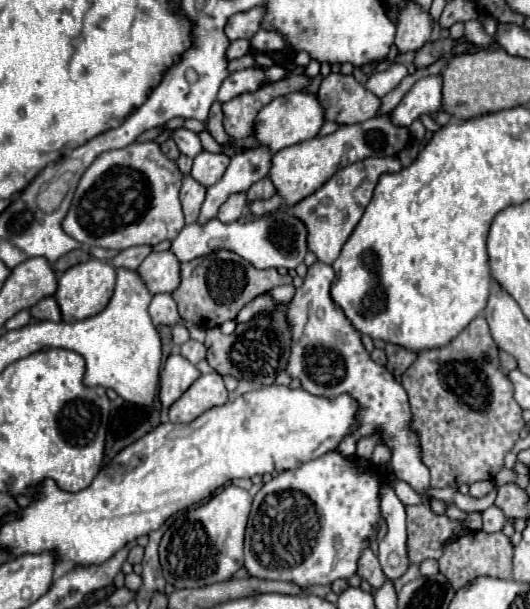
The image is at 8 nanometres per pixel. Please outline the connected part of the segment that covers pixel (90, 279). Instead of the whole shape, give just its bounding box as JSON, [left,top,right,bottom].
[55,258,115,322]

